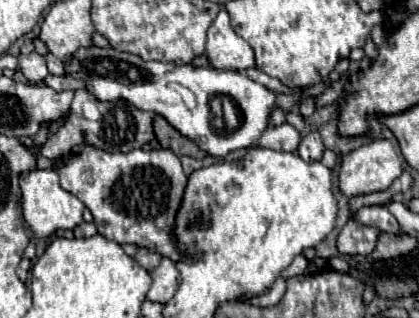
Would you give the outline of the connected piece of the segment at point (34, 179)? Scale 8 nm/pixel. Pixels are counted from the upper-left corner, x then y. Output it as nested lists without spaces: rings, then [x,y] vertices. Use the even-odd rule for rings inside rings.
[[[34,169],[24,173],[20,177],[20,189],[22,189],[24,221],[28,223],[28,227],[36,237],[48,237],[58,229],[74,229],[78,223],[82,223],[82,211],[84,211],[82,201],[60,187],[54,169]]]

